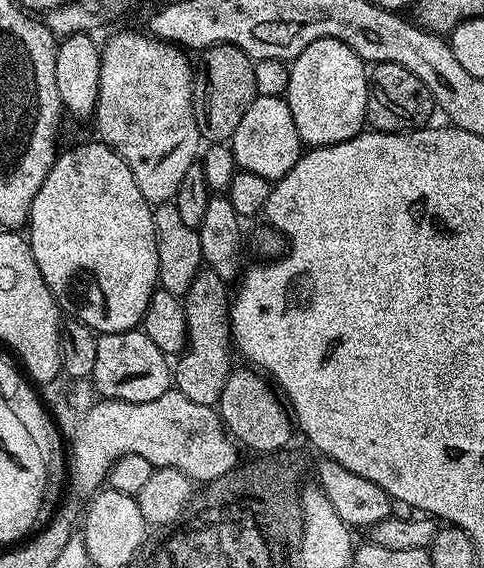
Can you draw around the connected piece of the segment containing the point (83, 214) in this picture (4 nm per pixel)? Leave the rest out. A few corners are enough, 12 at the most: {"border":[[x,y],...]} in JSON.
{"border":[[100,141],[29,210],[66,316],[134,330],[158,286],[153,207]]}

